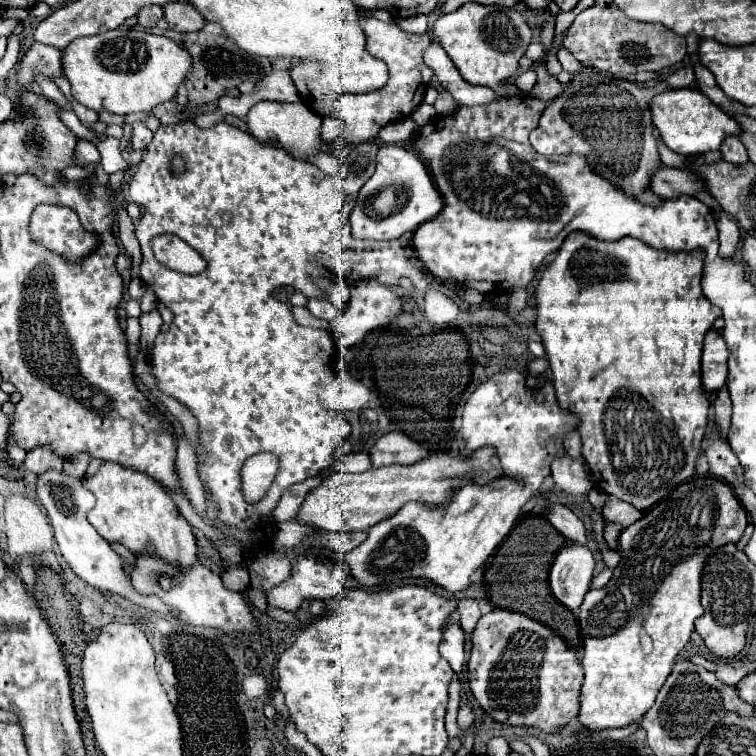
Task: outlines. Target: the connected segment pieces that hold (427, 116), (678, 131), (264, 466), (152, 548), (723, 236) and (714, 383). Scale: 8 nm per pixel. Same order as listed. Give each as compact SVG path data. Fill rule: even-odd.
M420 104L414 112L412 112L412 116L410 116L418 126L424 126L424 124L428 124L430 120L434 120L436 118L436 110L434 110L434 106L430 106L430 104Z
M676 88L662 92L650 100L652 124L658 128L662 142L676 154L706 154L718 150L722 140L728 136L740 136L736 120L724 114L708 96L696 88Z
M254 454L242 466L242 490L248 504L260 502L278 472L278 458L272 454Z
M104 462L96 476L84 478L84 488L96 496L96 506L86 518L108 542L120 542L134 554L152 552L156 558L176 564L180 570L198 562L196 538L190 524L182 518L162 484L148 474L124 468L116 462Z
M716 208L716 226L720 234L720 254L730 258L736 252L736 246L740 242L740 230L734 220L728 220L726 212L722 208Z
M708 330L702 354L702 382L708 392L716 392L726 384L728 376L728 346L720 332Z

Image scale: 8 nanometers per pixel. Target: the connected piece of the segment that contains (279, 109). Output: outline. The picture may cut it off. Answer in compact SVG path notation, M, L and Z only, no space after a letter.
M258 102L246 116L250 132L260 140L272 140L284 146L286 150L292 150L302 160L306 160L310 154L320 150L320 124L322 118L316 116L306 104L302 102Z

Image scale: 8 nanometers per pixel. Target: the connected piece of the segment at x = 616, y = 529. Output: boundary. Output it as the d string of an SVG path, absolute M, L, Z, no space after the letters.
M606 522L606 526L604 526L604 538L606 538L606 542L608 542L608 546L610 546L612 550L618 550L620 532L622 532L622 526L620 526L620 524Z

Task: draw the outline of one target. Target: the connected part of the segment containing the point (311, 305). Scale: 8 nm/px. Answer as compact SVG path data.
M308 300L308 310L312 312L312 316L322 318L326 322L330 322L338 316L338 310L330 300Z

